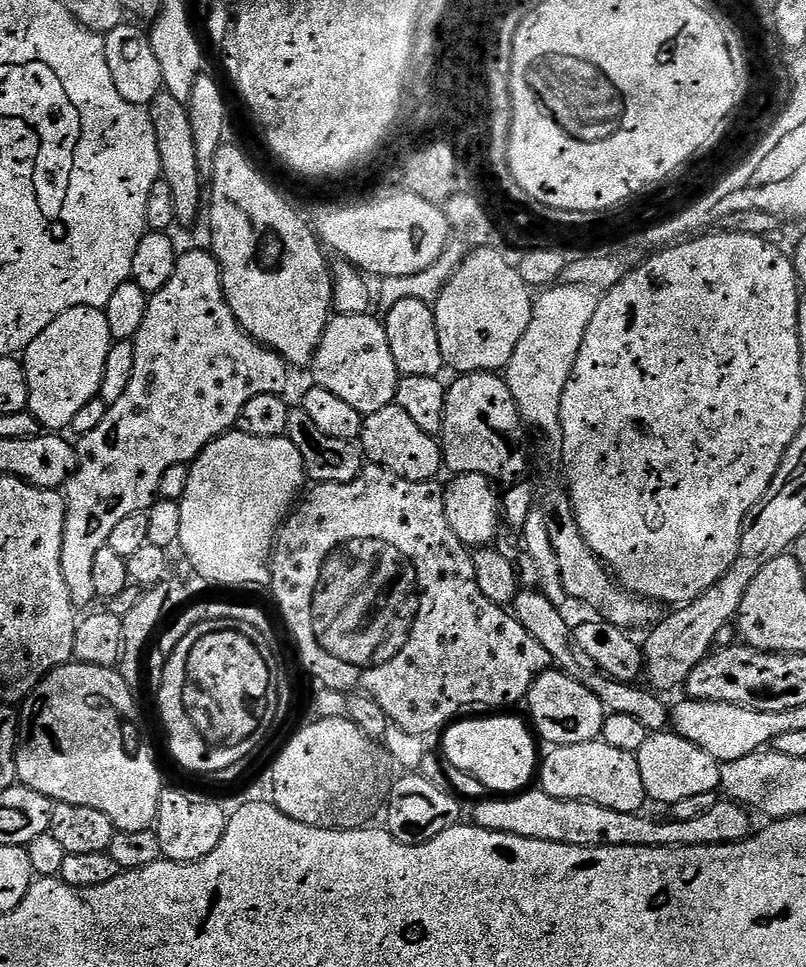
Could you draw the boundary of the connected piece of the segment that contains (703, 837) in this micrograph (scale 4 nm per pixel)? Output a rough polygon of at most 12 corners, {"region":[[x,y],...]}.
{"region":[[539,790],[484,798],[475,827],[566,846],[689,848],[753,835],[727,798],[690,822]]}

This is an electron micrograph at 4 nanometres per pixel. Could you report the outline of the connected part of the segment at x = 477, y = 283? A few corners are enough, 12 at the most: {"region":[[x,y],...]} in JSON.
{"region":[[494,248],[469,251],[434,301],[453,373],[507,368],[533,289]]}

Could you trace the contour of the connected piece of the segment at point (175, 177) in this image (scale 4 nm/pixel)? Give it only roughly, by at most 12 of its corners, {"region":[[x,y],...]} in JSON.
{"region":[[161,91],[150,115],[176,224],[201,215],[188,105]]}

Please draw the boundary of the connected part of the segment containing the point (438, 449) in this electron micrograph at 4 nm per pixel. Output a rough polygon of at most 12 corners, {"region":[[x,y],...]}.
{"region":[[395,403],[364,417],[359,447],[407,480],[435,481],[442,444]]}

